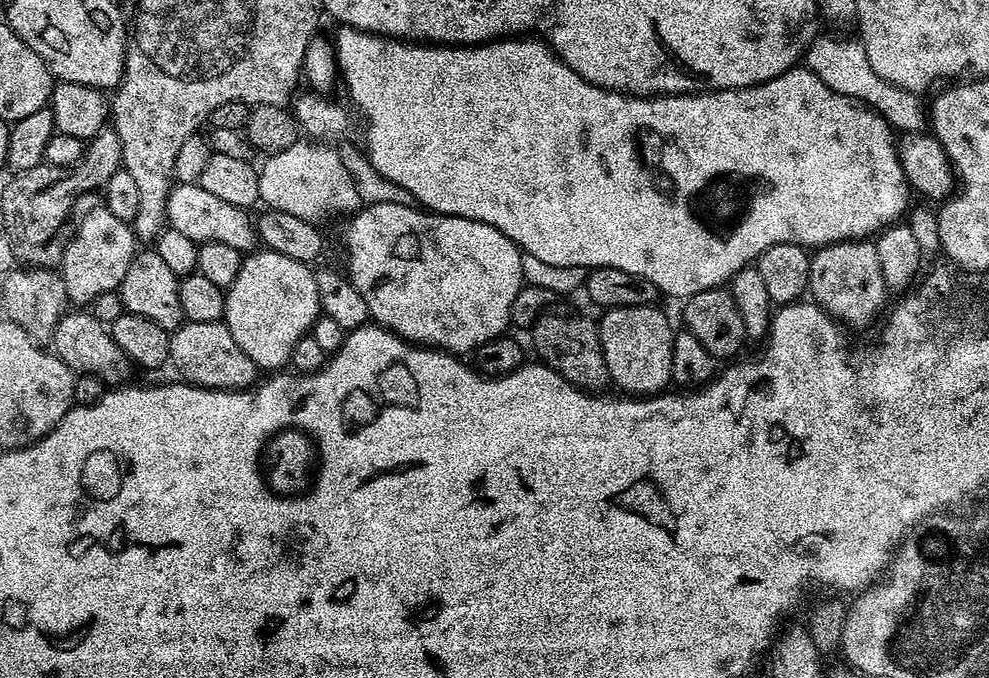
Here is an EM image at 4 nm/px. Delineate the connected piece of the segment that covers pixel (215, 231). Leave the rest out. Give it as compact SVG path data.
M176 184L168 195L167 216L169 227L178 230L180 234L197 244L210 241L223 242L226 246L233 246L243 252L253 251L258 244L257 227L253 219L250 220L249 216L251 215L245 209L236 208L230 202L221 201L214 194L207 193L200 184Z

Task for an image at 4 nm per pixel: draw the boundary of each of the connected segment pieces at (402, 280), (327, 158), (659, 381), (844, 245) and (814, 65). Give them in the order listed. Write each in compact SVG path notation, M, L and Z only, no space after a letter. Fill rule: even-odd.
M409 203L370 204L361 207L349 220L352 221L344 228L344 244L348 247L346 276L362 294L362 299L368 307L369 317L381 328L389 328L410 344L431 346L453 354L465 354L464 352L468 351L471 353L481 348L486 342L505 335L509 331L514 298L518 298L518 290L525 281L522 270L522 253L513 240L506 238L506 234L502 234L502 230L494 230L494 226L486 226L482 222L461 216L439 216L437 212L421 210Z
M300 138L294 146L286 146L286 150L271 153L265 160L268 161L264 165L261 163L258 168L258 190L260 204L269 209L320 222L324 212L352 214L361 207L354 180L343 165L341 153L332 149L332 146L321 146Z
M643 304L642 306L626 306L625 308L610 308L603 313L598 320L600 345L606 358L608 367L608 379L613 385L621 388L621 393L632 398L655 396L667 389L672 384L670 374L670 358L672 357L672 337L674 327L668 321L664 312L659 312L659 307Z
M868 238L843 240L815 249L810 256L808 292L811 299L841 325L849 329L866 327L880 311L885 311L884 295L890 292L882 278L882 262L878 262L875 243Z
M817 35L806 53L806 67L818 74L818 78L822 78L822 82L826 82L830 90L875 110L879 116L886 118L897 133L925 131L926 110L920 106L921 97L886 82L886 78L878 78L859 39L835 40L832 36Z

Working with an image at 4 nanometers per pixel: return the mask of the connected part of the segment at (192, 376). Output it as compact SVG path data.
M185 322L171 333L171 338L168 359L171 367L176 367L187 383L198 388L225 390L251 388L257 383L256 364L242 354L238 342L234 342L234 334L230 334L223 322Z

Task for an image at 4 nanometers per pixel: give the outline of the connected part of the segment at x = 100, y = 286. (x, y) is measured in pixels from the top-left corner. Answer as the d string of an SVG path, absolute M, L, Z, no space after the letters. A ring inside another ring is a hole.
M103 206L92 208L80 220L72 241L62 248L62 259L58 265L73 305L88 306L100 294L115 292L120 287L130 262L136 257L138 241L131 224L123 224L110 210Z

